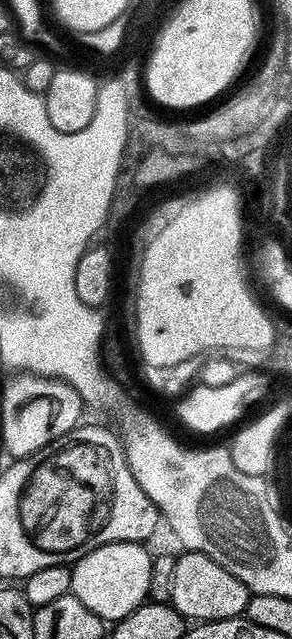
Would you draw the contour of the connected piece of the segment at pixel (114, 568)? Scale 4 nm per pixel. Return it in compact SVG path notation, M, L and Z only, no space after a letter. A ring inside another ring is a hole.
M111 542L102 544L102 548L94 548L71 567L70 593L82 600L82 604L86 604L90 612L103 618L105 623L121 622L126 616L130 616L130 612L143 606L148 598L153 559L153 555L148 554L148 548L138 542Z

